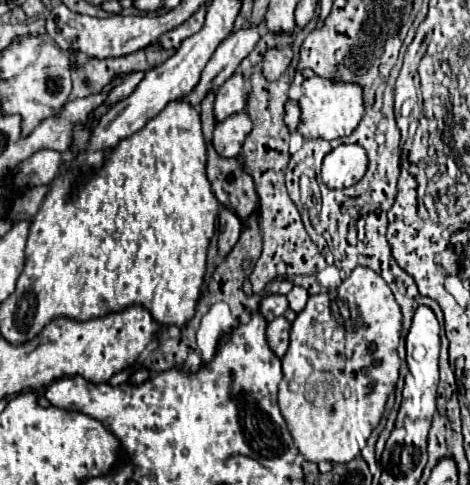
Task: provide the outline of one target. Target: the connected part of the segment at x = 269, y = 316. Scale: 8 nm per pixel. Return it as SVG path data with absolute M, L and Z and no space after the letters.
M268 294L260 302L260 312L268 322L282 316L286 312L286 308L288 308L288 298L282 294Z

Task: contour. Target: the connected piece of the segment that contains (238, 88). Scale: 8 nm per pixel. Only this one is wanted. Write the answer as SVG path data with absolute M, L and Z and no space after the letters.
M236 72L232 74L232 78L224 82L224 86L220 86L216 94L216 104L214 104L216 120L222 122L224 118L244 110L246 102L248 102L248 94L244 92L244 76L242 72Z

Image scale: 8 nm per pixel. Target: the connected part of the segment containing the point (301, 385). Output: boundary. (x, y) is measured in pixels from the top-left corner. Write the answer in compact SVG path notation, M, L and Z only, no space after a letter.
M358 266L352 270L342 284L326 294L314 294L308 304L298 312L292 322L290 346L282 358L284 378L278 386L280 412L286 418L288 430L296 442L298 452L310 462L350 462L362 450L362 442L368 440L372 430L378 426L388 394L394 390L398 380L398 340L402 330L402 312L394 300L392 290L384 278L366 268Z

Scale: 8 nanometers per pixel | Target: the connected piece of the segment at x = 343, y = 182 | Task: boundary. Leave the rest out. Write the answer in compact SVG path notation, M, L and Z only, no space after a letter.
M342 144L324 158L322 180L328 188L348 188L362 180L366 168L366 150L358 144Z

